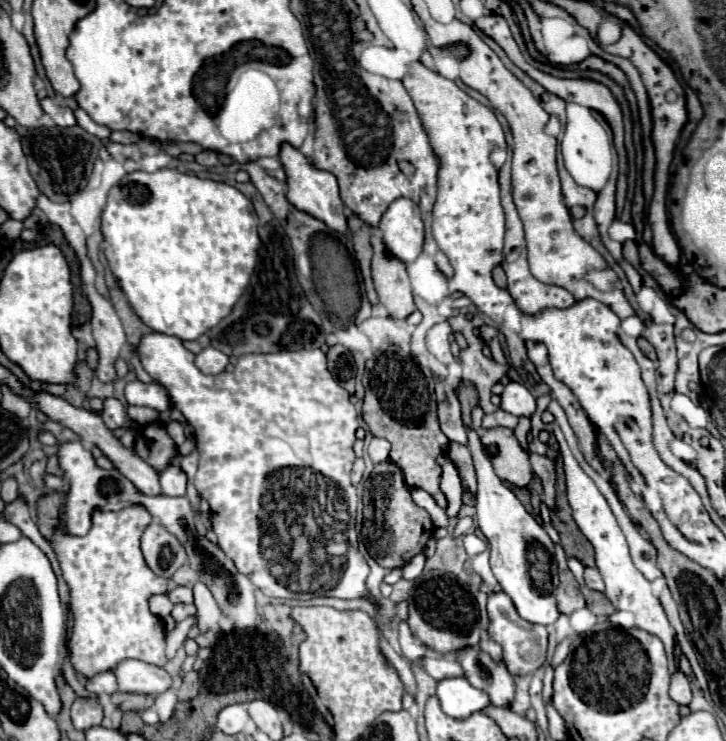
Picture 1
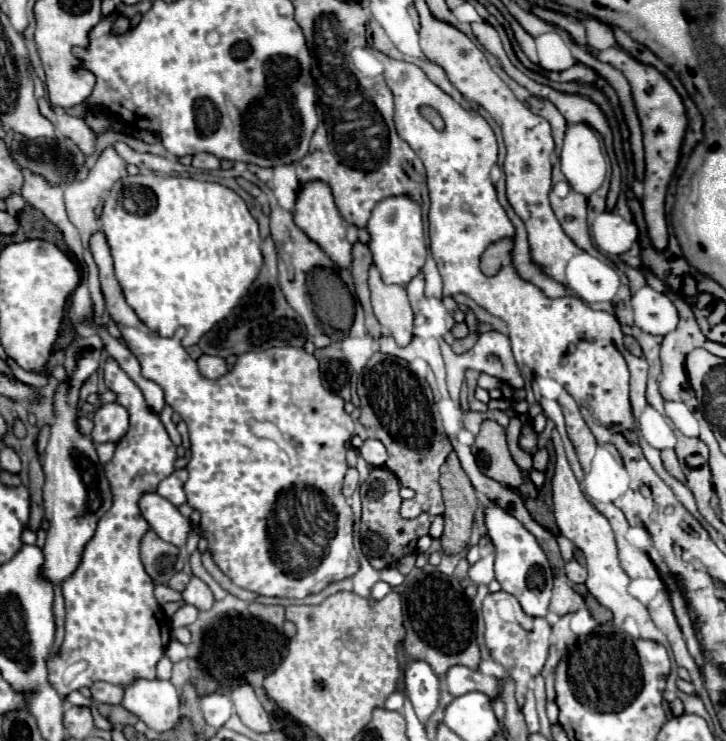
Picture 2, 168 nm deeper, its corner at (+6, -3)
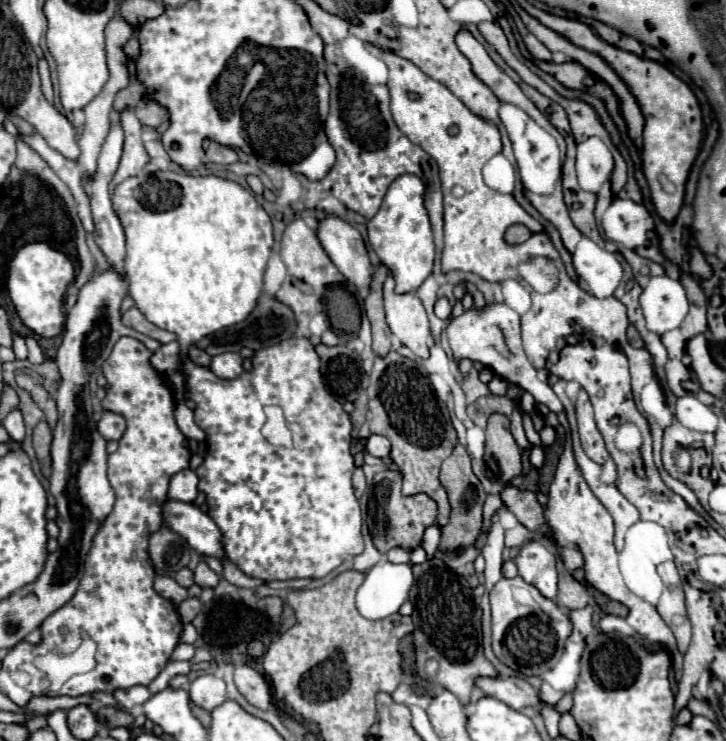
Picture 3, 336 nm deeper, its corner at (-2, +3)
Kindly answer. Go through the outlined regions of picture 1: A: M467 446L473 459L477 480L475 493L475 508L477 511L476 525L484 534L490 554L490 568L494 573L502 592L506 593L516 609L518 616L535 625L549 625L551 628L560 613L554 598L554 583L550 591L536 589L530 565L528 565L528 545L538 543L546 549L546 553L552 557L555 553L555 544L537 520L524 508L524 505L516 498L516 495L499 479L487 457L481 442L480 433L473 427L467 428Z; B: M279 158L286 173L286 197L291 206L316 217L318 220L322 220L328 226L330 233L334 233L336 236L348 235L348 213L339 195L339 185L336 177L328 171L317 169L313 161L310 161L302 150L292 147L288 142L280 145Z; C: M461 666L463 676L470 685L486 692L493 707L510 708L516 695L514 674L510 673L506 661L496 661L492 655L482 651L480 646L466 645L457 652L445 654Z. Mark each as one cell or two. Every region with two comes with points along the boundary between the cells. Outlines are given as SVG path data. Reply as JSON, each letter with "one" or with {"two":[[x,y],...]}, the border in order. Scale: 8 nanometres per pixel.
{"A":"one","B":"one","C":"one"}

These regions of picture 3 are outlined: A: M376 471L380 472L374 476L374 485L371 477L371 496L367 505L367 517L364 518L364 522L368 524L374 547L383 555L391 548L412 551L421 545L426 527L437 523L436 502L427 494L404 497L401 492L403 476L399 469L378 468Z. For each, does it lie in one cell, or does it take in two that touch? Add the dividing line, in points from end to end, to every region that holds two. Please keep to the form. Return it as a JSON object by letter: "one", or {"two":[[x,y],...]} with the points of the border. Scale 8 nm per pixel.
{"A":"one"}

